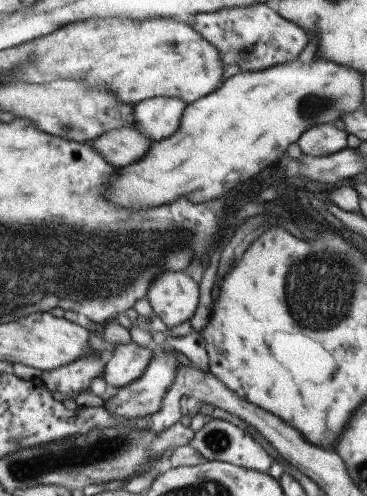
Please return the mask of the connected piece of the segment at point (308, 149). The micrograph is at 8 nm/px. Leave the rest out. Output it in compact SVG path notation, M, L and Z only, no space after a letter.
M324 124L324 126L318 126L318 134L316 134L316 126L306 130L298 138L297 143L298 146L302 146L303 154L330 156L330 154L340 152L348 146L348 135L334 124Z

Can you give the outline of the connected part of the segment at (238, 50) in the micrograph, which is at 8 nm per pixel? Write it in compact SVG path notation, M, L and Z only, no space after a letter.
M266 4L196 13L195 23L190 28L218 48L224 66L237 65L240 72L262 72L275 64L288 64L296 60L296 56L308 44L308 34L304 28L280 18Z

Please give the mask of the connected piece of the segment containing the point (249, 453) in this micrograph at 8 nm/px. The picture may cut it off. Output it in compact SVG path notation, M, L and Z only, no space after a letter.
M213 419L201 430L195 432L190 446L207 461L222 461L258 472L271 472L275 468L274 458L264 452L264 448L240 427L224 419Z

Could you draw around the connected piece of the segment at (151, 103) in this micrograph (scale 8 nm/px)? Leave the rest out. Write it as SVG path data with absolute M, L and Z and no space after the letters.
M154 97L134 104L132 112L136 116L136 128L154 140L172 136L180 128L182 114L188 106L184 100L170 100L168 97Z

